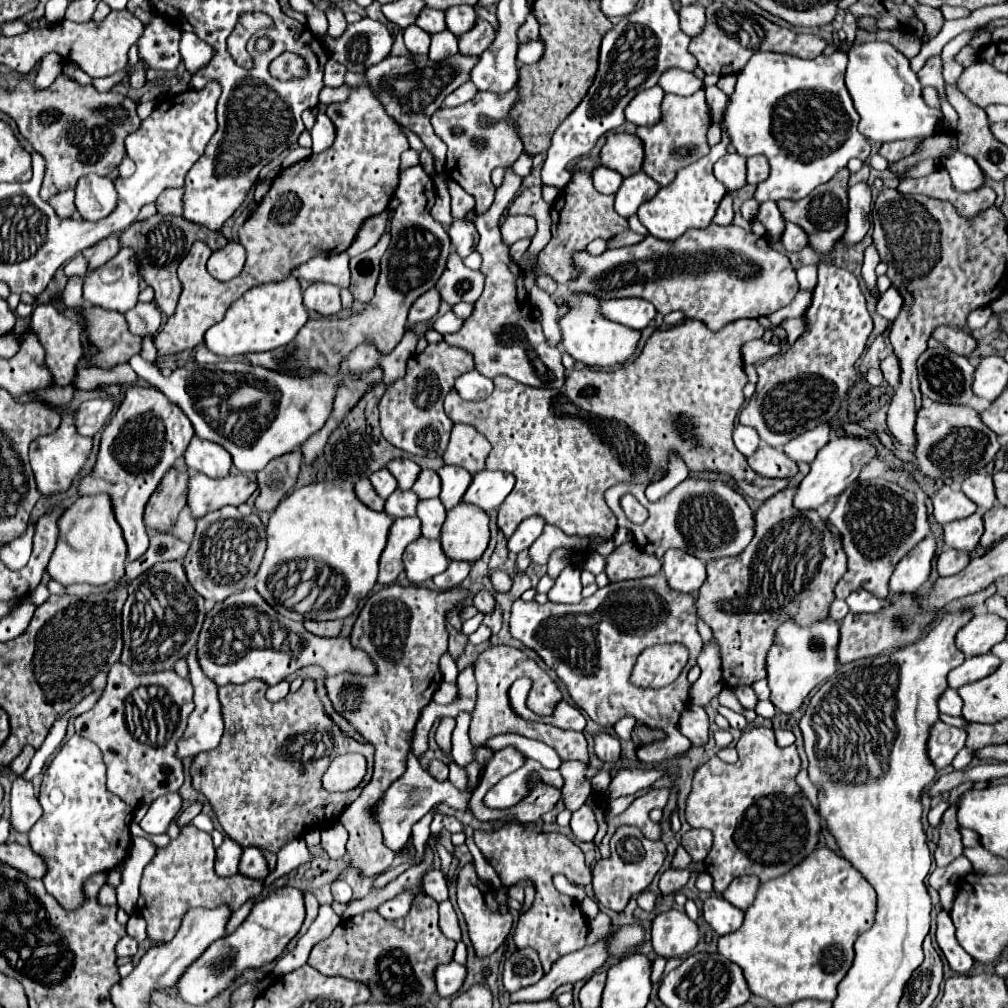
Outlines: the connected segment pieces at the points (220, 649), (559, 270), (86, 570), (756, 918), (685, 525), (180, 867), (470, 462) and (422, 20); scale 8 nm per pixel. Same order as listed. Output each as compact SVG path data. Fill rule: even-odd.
M255 588L231 594L205 616L197 656L203 672L219 686L229 682L243 684L251 678L261 678L273 686L309 664L319 664L329 676L351 672L371 678L377 674L373 658L365 650L355 648L349 638L319 638L307 632L301 622L275 612Z
M591 158L579 160L577 166L573 168L571 182L561 190L557 202L553 204L553 210L551 210L553 236L551 236L549 244L539 252L539 262L533 272L535 280L539 276L551 276L557 284L567 284L571 280L571 274L575 274L575 270L571 266L571 254L585 250L585 246L595 238L607 240L629 228L629 222L614 210L615 195L599 194L591 186L589 172L593 168L595 168L595 162Z
M105 494L79 496L77 502L63 512L57 524L59 524L57 546L47 564L47 572L53 580L57 580L63 586L75 582L103 586L107 582L117 582L125 576L127 546L123 540L121 526L113 516L109 496Z
M819 848L809 854L795 870L759 886L755 902L745 910L745 920L739 930L725 934L717 942L719 954L741 966L749 990L755 996L769 1000L773 1006L787 1006L803 998L835 1000L837 984L843 980L853 962L855 938L873 926L877 908L875 890L857 868L829 848Z
M687 478L659 502L649 502L645 498L645 486L619 484L607 490L605 500L607 506L613 510L613 514L617 516L617 524L631 530L639 548L643 550L645 546L645 550L655 554L657 558L661 558L669 548L679 548L685 550L687 554L693 554L699 560L709 562L723 556L737 556L739 552L745 550L745 546L753 538L753 510L749 508L749 504L741 494L737 494L731 486L727 486L721 480L709 482ZM625 492L631 492L649 510L649 518L643 524L633 524L631 520L627 520L621 508L621 496Z
M189 824L181 834L171 840L165 848L157 848L153 860L145 866L141 878L141 896L137 912L147 922L147 938L155 944L169 942L181 928L183 916L189 908L219 908L227 906L231 912L239 910L247 900L255 898L263 890L261 880L249 880L247 876L235 874L231 878L219 878L213 872L215 848L211 834Z
M455 424L443 460L445 464L455 464L471 474L477 474L485 468L485 458L489 450L489 440L483 434L479 434L477 428L469 424Z
M423 8L415 24L423 28L427 34L437 34L445 30L445 12L435 10L435 8Z

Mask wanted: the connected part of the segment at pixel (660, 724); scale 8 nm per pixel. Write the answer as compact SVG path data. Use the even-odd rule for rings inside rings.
M655 574L639 580L625 580L625 582L609 582L605 588L599 588L591 598L583 598L579 604L537 604L523 602L521 598L513 602L511 608L511 620L509 620L509 632L513 638L517 638L527 648L535 650L541 660L553 668L559 676L559 680L567 686L567 692L571 694L573 702L597 724L605 728L613 728L619 718L631 716L637 720L639 726L657 728L665 732L663 740L645 744L637 748L637 758L643 764L663 764L667 760L673 760L677 756L685 756L689 748L693 746L687 736L683 736L677 730L677 722L685 706L689 704L689 682L687 672L697 664L697 654L703 648L699 630L697 630L697 614L695 614L695 602L689 594L679 594L677 590L669 590L669 584L665 580L665 574ZM659 642L681 642L689 648L689 662L687 668L681 672L681 676L665 686L665 688L639 688L631 684L631 670L639 658L639 654Z

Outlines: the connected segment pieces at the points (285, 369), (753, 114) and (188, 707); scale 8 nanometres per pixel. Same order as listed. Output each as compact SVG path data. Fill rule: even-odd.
M413 166L399 174L399 186L395 196L401 200L391 218L391 244L381 258L381 274L377 290L369 306L361 314L351 314L345 320L317 318L307 320L307 326L283 348L267 354L235 356L235 362L247 362L263 366L275 372L291 374L297 378L311 378L315 374L339 376L341 362L361 344L375 344L379 354L389 354L405 334L405 322L409 306L427 290L437 284L437 278L445 270L447 256L451 252L451 240L447 230L431 218L435 202L435 186L423 166Z
M759 52L755 54L747 66L737 74L735 92L731 94L731 102L725 110L725 130L731 138L735 150L743 156L765 154L771 166L771 174L767 180L757 185L754 197L757 202L765 200L801 200L811 194L819 184L829 182L839 168L845 168L851 158L867 160L869 142L857 132L859 114L855 114L851 96L845 88L845 70L847 70L847 54L833 52L831 56L819 56L813 60L791 58L777 52Z
M115 662L109 672L107 688L95 706L75 718L75 732L91 742L95 742L103 754L107 766L107 790L117 794L129 806L137 808L141 804L151 804L167 792L175 792L183 784L183 762L177 756L177 742L187 728L187 718L193 712L193 686L189 680L179 678L175 670L165 670L163 674L131 674L127 666Z

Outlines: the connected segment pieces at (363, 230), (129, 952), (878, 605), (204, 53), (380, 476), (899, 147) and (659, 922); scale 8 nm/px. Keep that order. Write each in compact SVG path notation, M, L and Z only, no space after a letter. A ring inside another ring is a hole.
M383 210L381 214L367 218L367 220L363 222L363 226L359 228L359 232L357 232L357 236L355 236L353 244L349 246L347 254L349 254L349 256L357 256L357 254L361 254L363 250L371 248L371 246L381 238L381 234L385 232L387 216L389 216L389 212L387 212L387 210Z
M131 936L123 938L119 942L119 946L117 946L117 956L129 956L129 958L133 958L135 954L137 954L137 942Z
M855 590L847 598L847 604L849 604L853 614L877 614L879 610L883 610L889 604L889 600L875 598L873 594L867 594L867 590Z
M181 32L181 56L185 60L187 70L193 74L193 70L199 70L199 66L205 66L211 60L211 48L199 40L193 32Z
M387 468L377 470L375 474L371 474L371 476L369 476L369 480L371 480L371 484L373 484L375 492L377 492L383 500L385 500L387 496L391 496L391 494L395 492L395 488L397 488L397 482L395 482L393 474L391 474Z
M887 142L887 144L883 144L883 146L879 148L879 154L881 154L883 158L887 158L889 162L895 162L895 160L911 154L917 144L919 144L919 142Z
M667 910L655 916L651 924L653 950L663 958L689 954L699 942L699 926L683 910Z

